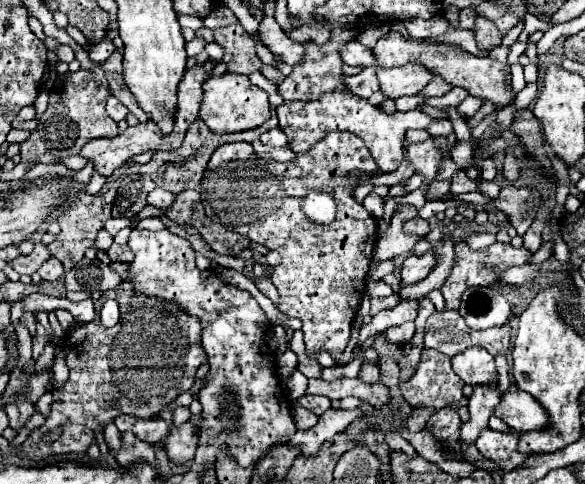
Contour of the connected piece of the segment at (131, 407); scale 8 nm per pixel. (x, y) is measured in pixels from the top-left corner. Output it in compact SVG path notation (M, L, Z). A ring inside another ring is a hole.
M122 283L116 291L102 293L102 297L98 299L98 305L96 305L98 307L96 313L100 313L100 305L108 297L116 299L120 305L118 325L112 329L104 329L100 325L100 317L96 315L94 321L78 323L66 333L66 337L62 341L62 351L64 351L64 361L70 369L70 377L62 387L52 389L54 401L52 401L52 409L46 417L46 423L42 427L30 431L26 441L18 447L18 455L25 455L35 463L54 459L54 457L56 459L70 459L70 455L82 457L88 453L90 445L96 443L96 429L112 423L116 419L116 415L126 413L126 415L134 415L134 417L156 417L172 401L176 401L178 395L188 391L190 385L194 383L196 369L206 361L206 353L200 343L200 331L202 331L200 321L196 317L184 315L184 311L172 301L160 301L156 297L136 295L132 291L132 285L128 285L128 283ZM116 341L118 341L118 359L110 359L110 349L114 347ZM54 429L62 429L60 437L56 441L46 441L44 433L54 431Z

